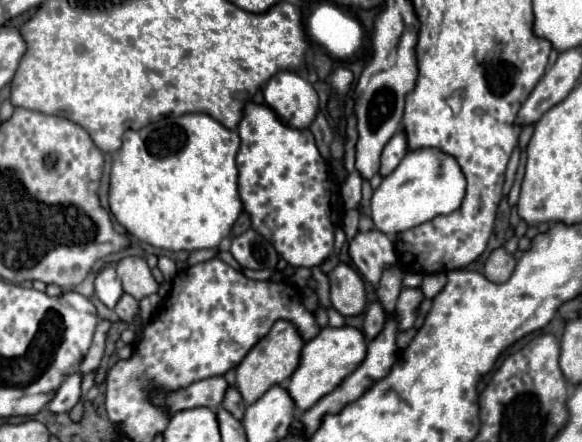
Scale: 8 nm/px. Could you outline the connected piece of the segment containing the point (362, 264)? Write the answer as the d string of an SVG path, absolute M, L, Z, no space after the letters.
M379 230L357 232L357 236L349 240L349 258L357 272L377 288L383 268L395 264L393 240Z

